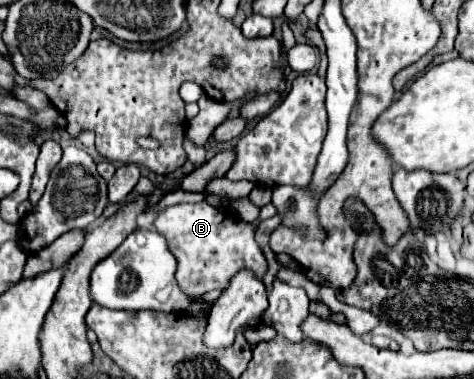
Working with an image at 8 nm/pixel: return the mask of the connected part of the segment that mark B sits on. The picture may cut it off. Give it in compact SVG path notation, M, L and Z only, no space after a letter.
M207 201L167 207L157 215L155 227L157 233L165 237L169 251L177 259L175 277L181 285L181 291L191 297L199 297L211 289L225 289L225 285L229 285L229 277L243 267L257 273L257 277L263 277L267 271L267 261L253 239L255 227L239 221L237 217L229 217Z

